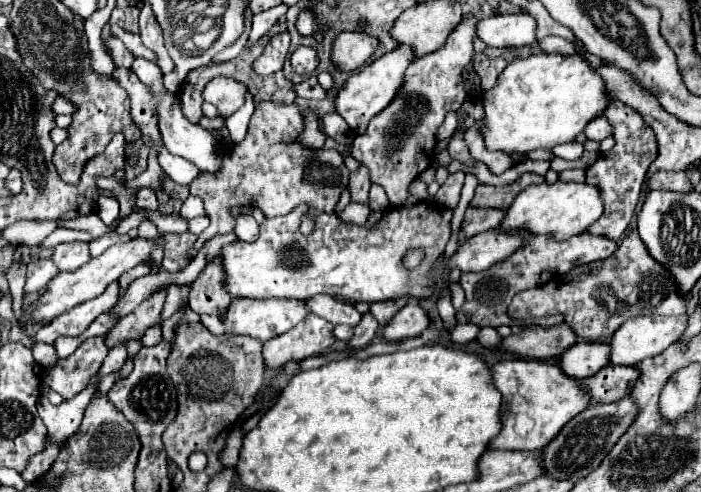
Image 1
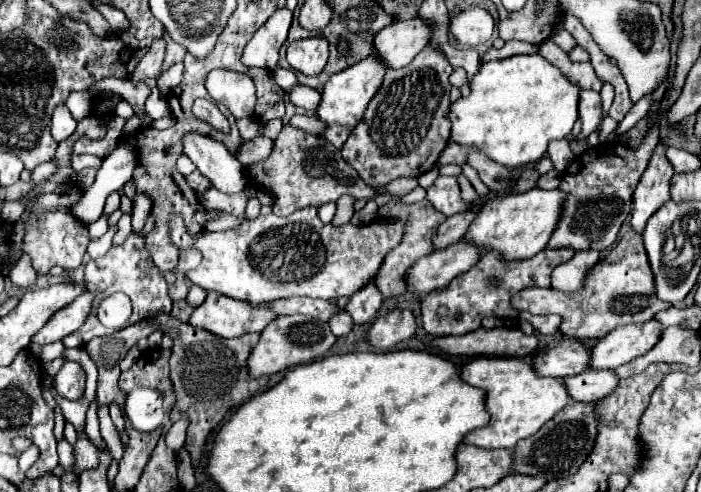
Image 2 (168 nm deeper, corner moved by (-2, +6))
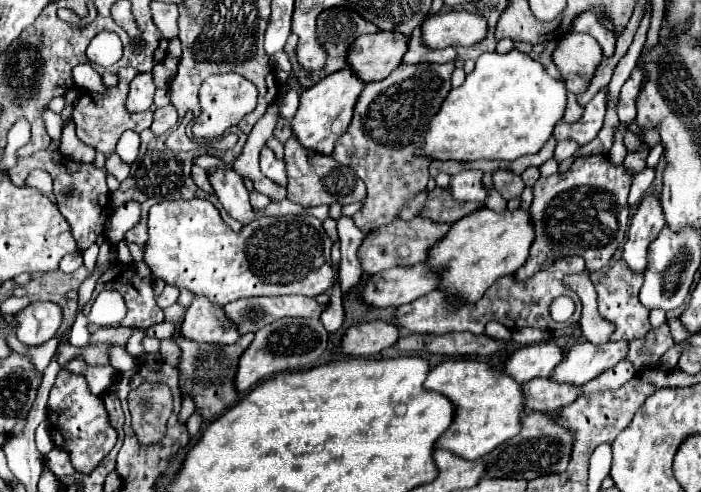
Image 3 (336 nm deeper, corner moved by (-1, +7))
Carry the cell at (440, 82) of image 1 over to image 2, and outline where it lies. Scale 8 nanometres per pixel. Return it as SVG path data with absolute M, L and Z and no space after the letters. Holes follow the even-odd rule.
M426 46L408 66L386 72L380 92L372 98L362 122L342 146L342 158L366 184L384 186L400 176L418 178L438 162L450 138L448 98L452 86L448 78L452 70L442 50Z

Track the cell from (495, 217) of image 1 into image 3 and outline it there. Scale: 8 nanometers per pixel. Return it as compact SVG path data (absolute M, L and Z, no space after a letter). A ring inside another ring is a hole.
M421 215L411 219L411 221L395 219L387 227L379 227L379 229L367 233L367 237L363 239L363 243L357 251L357 257L361 259L361 269L363 269L365 275L375 275L383 269L411 267L415 263L423 263L427 259L429 247L435 241L439 241L447 231L449 231L447 223L437 223L437 221L431 221L431 219L423 219Z

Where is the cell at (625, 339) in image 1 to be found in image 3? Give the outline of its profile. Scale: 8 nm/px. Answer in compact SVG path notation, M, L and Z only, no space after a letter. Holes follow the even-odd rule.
M589 341L573 345L559 367L551 373L551 379L555 383L571 383L571 385L585 385L587 381L595 379L595 375L601 375L603 371L617 365L627 355L627 343L607 343L607 345L593 345Z

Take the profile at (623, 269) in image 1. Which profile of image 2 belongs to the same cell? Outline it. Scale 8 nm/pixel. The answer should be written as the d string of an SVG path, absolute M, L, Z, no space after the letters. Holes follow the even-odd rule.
M632 228L614 244L610 252L586 274L584 286L576 292L562 292L556 288L524 288L512 296L512 308L530 314L558 314L562 316L560 334L576 340L600 340L620 324L644 324L660 310L672 304L658 300L652 280L652 268L642 244L642 236Z

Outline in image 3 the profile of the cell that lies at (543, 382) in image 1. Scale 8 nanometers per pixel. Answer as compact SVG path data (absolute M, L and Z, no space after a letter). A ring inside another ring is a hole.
M465 359L439 363L429 371L423 387L427 391L437 391L455 403L453 423L435 441L435 449L447 449L461 459L475 461L521 431L521 413L525 411L523 389L509 375L487 363Z

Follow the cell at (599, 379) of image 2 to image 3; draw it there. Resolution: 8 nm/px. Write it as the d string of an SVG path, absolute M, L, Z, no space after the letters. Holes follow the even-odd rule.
M533 379L521 385L525 391L525 409L553 413L559 407L573 403L581 395L581 387L575 385L559 385L551 379Z

